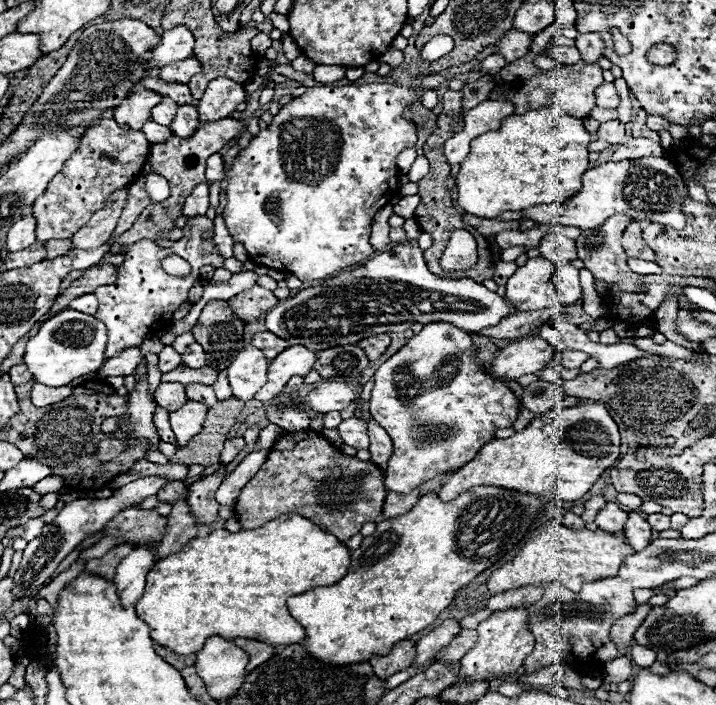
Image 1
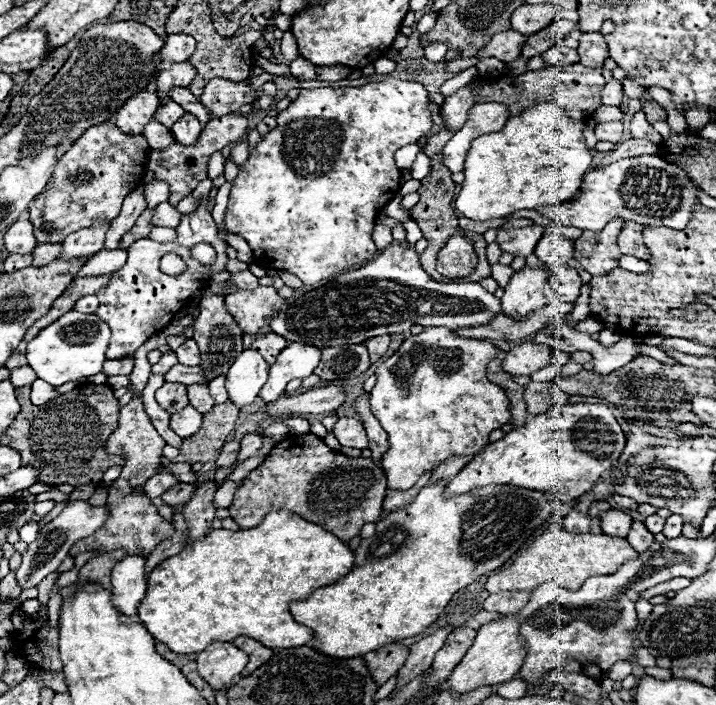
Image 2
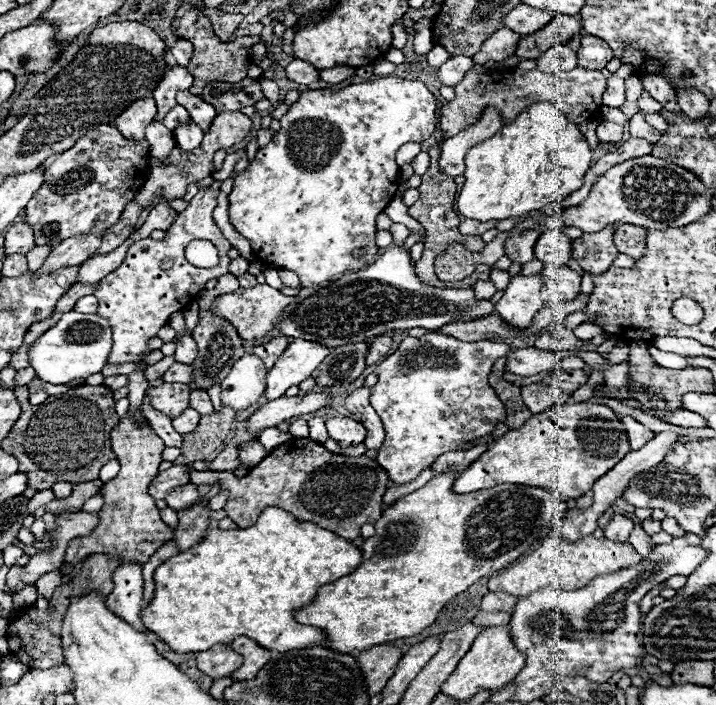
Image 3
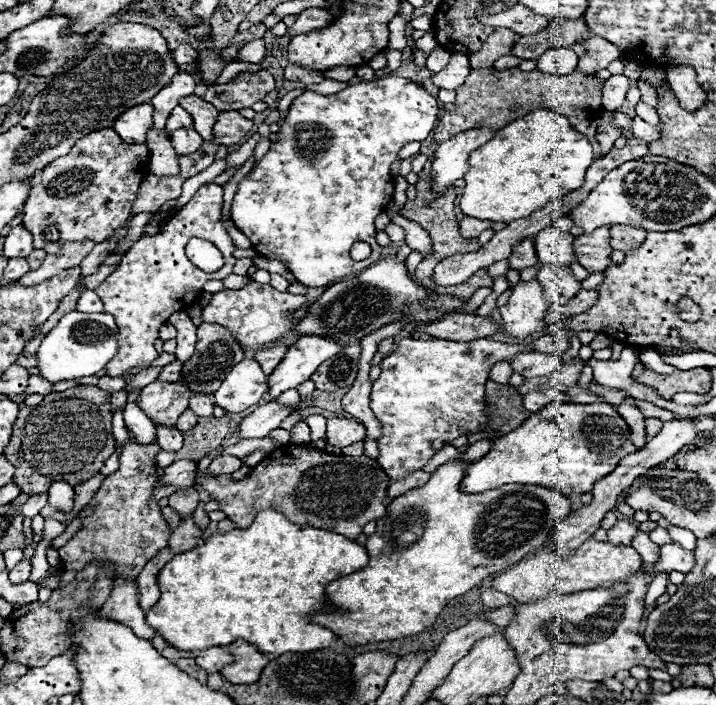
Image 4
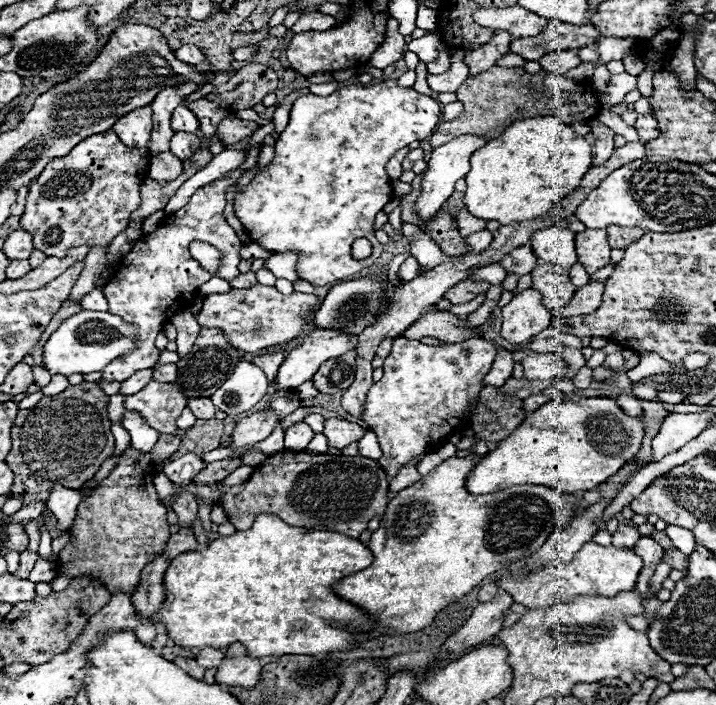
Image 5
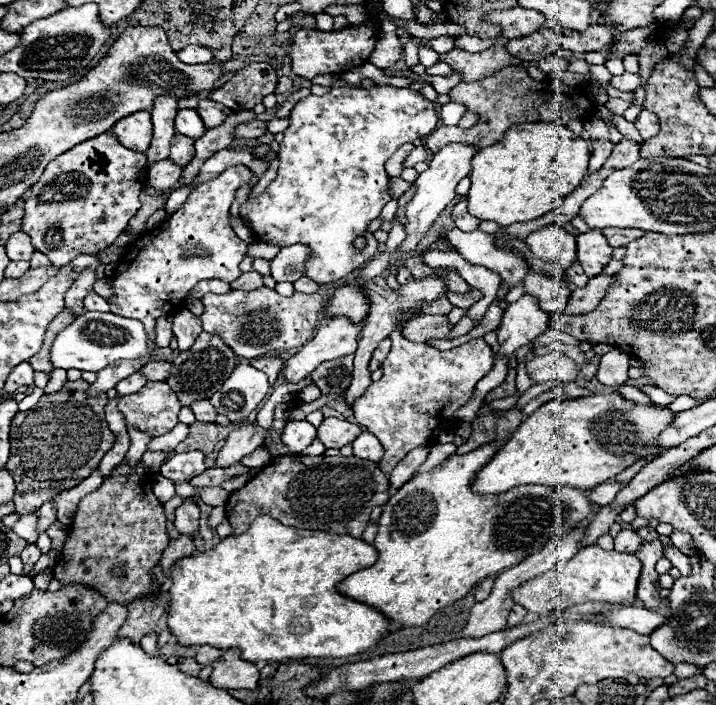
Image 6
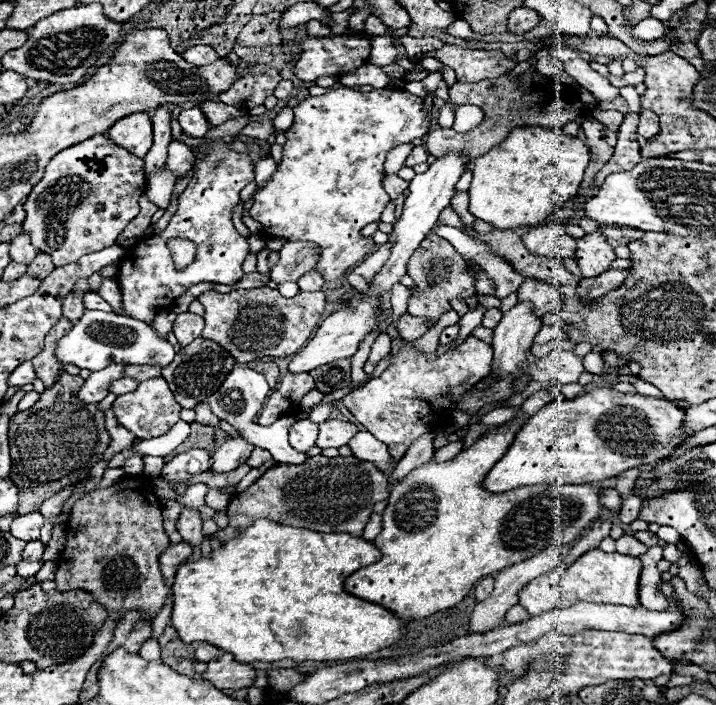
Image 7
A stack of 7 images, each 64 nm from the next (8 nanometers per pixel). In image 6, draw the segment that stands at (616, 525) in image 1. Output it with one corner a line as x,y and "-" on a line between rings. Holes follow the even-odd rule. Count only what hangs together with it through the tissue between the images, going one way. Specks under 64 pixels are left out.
622,528
618,532
618,536
614,538
614,546
616,546
618,552
630,552
630,554
634,554
642,546
642,538
634,530

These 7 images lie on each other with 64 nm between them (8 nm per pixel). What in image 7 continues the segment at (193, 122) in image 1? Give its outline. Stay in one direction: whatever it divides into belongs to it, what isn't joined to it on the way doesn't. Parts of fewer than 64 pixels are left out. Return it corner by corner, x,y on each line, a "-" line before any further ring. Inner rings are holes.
172,140
168,146
168,160
166,160
168,170
172,170
174,176
182,178
192,168
192,164
194,164
194,150
184,142

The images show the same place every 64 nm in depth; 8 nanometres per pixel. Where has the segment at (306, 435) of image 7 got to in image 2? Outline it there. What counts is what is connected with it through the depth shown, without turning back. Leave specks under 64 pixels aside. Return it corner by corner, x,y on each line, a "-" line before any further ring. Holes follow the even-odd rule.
288,416
282,422
290,428
292,434
308,434
310,432
310,422
302,416

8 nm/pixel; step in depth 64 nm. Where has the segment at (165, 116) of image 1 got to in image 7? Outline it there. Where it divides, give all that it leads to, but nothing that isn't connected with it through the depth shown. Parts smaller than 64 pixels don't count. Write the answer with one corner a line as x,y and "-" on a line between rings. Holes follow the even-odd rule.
200,108
182,110
180,116
178,116
178,122
180,122
182,132
190,138
202,138
210,130
210,126
208,126
204,114
200,112

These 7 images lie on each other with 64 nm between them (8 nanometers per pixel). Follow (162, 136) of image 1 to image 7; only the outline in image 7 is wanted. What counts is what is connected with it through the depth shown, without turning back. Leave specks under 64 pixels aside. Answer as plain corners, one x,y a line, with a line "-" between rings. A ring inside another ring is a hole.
162,166
160,172
154,172
154,174
148,178
146,196
148,196
158,208
168,208
170,196
172,196
172,190
174,190
174,184
176,184
176,178
168,172
166,166

